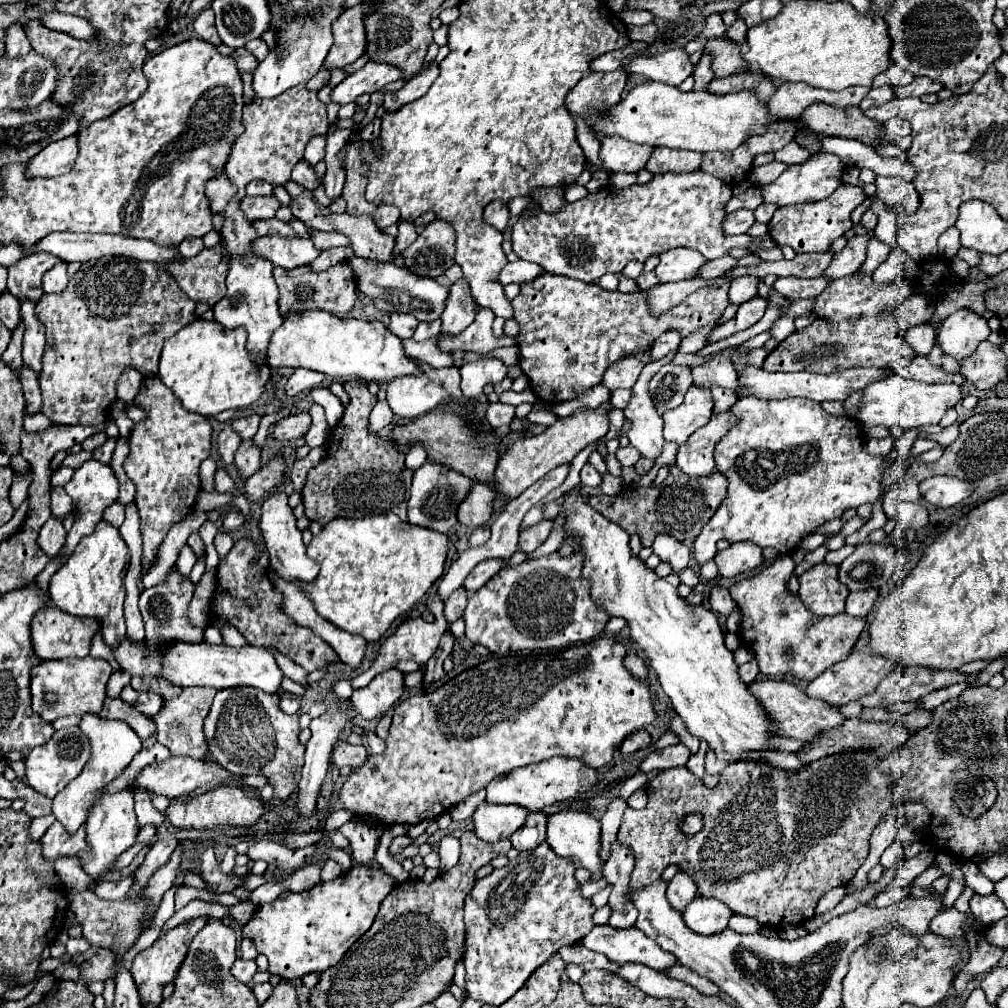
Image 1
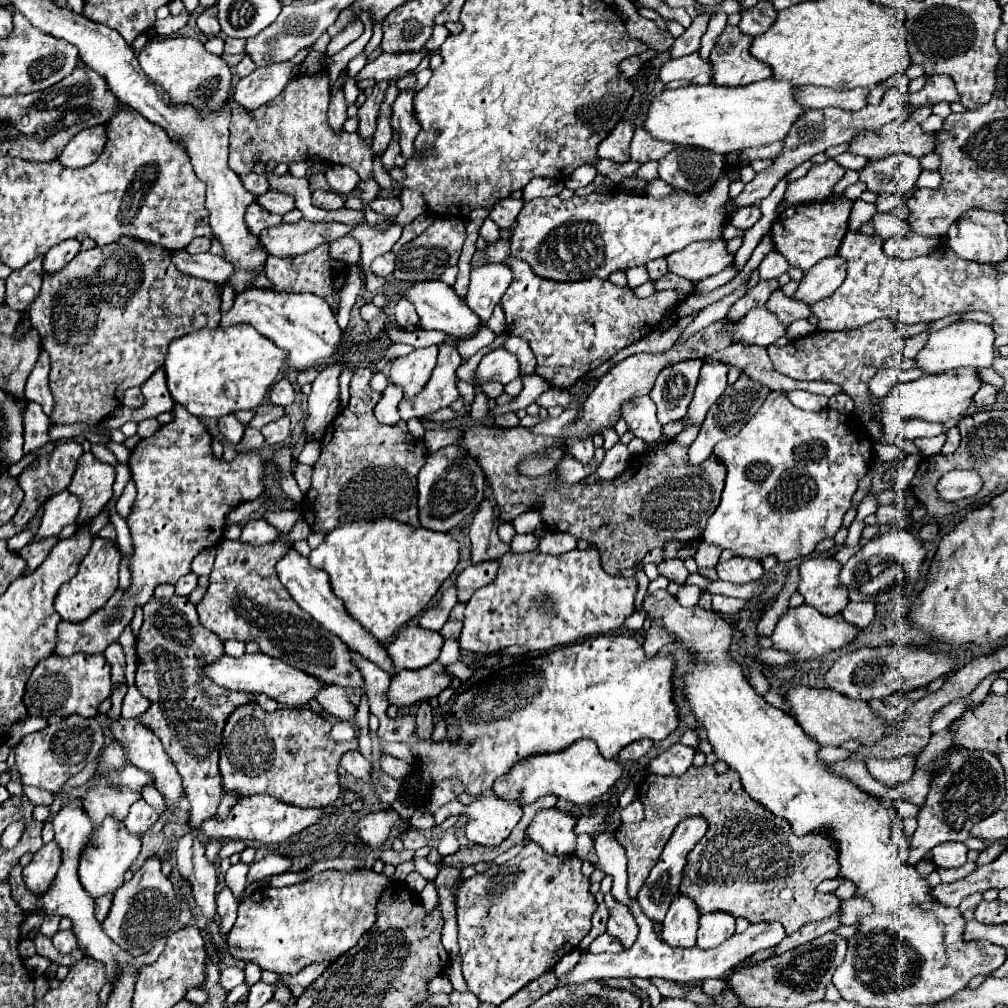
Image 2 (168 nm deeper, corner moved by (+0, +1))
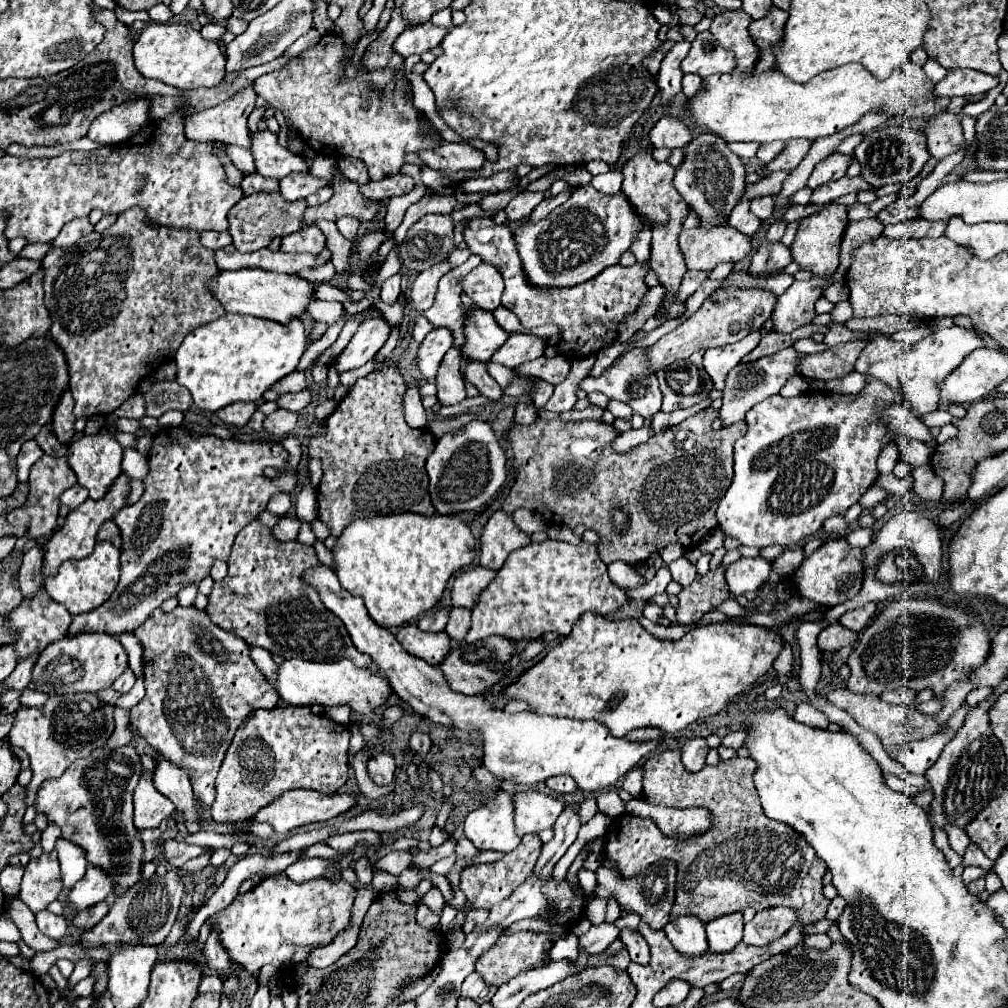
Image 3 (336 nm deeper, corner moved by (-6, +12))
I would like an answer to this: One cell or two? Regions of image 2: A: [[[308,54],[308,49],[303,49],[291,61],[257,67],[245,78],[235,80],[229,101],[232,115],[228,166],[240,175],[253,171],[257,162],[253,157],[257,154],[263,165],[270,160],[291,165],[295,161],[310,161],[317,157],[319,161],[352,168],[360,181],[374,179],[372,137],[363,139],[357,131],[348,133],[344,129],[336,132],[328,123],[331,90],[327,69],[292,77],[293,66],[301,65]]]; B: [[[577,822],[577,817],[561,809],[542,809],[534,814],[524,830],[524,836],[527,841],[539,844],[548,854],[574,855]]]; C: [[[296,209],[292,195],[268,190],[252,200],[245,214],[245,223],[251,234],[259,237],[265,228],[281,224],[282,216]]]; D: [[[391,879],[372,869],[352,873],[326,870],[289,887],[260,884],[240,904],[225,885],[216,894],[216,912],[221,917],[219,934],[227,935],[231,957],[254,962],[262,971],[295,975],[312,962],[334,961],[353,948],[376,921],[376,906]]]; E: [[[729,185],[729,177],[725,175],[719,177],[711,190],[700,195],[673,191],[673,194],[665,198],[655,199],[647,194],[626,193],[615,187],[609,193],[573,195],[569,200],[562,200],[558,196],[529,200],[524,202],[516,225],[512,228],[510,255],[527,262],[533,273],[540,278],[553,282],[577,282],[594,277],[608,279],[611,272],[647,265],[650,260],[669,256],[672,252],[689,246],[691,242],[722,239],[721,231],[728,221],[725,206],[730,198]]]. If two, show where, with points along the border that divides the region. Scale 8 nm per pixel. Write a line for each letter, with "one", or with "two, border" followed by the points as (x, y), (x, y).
A: two, border (291, 76), (280, 93), (257, 109), (247, 112), (231, 101)
B: one
C: two, border (255, 201), (264, 209), (281, 216)
D: two, border (238, 903), (235, 921), (226, 934)
E: one

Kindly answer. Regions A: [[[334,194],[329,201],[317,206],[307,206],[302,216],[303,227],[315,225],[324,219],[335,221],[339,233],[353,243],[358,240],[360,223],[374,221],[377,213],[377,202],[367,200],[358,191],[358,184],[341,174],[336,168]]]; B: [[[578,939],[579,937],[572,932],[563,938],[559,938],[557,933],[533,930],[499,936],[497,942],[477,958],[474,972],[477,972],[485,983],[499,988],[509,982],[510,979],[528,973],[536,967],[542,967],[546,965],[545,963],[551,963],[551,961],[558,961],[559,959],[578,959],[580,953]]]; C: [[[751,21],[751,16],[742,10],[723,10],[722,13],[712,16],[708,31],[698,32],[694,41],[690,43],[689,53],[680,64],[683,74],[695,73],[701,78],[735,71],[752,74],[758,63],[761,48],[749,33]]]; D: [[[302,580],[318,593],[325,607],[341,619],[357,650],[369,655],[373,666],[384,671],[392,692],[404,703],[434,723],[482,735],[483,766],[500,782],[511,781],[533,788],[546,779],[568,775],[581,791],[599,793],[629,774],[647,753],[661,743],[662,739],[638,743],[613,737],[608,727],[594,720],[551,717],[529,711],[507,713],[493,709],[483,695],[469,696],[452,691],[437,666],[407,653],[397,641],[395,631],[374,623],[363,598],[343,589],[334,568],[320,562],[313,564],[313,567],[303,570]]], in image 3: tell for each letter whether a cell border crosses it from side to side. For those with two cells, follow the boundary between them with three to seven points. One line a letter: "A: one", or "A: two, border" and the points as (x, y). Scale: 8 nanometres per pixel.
A: two, border (336, 222), (339, 218), (346, 215), (353, 216), (360, 222)
B: two, border (560, 938), (550, 947), (547, 962)
C: two, border (708, 29), (713, 37), (733, 56), (735, 70)
D: one

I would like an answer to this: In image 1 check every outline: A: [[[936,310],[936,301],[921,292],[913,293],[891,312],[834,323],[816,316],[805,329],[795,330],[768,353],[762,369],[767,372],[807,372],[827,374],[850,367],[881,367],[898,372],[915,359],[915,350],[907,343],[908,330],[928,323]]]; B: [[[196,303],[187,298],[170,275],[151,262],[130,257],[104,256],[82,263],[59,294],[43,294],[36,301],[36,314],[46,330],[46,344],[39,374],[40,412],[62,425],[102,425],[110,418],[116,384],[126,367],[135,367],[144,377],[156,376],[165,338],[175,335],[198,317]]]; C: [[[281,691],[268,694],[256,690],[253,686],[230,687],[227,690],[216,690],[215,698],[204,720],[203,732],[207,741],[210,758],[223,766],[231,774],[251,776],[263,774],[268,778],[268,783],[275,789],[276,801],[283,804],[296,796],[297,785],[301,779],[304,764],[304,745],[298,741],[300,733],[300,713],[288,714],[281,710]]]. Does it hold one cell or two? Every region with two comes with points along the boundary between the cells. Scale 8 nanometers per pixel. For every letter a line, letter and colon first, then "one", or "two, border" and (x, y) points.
A: one
B: one
C: one

